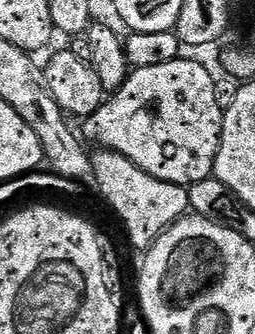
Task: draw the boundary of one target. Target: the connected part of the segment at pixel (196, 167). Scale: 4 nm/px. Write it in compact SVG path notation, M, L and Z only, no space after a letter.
M179 58L170 62L161 62L159 65L148 66L147 68L137 68L129 73L125 83L122 87L113 93L114 96L109 97L108 102L103 102L92 115L85 117L84 124L86 124L87 141L95 140L98 146L102 148L110 148L114 152L124 154L126 158L131 160L133 164L138 166L142 171L146 171L150 175L154 175L157 179L164 181L164 183L181 184L189 186L196 182L204 182L211 179L214 174L214 163L216 162L216 154L218 147L222 141L222 117L224 115L223 101L218 101L218 88L214 85L214 76L202 64L197 64L194 60L186 60L186 58Z

